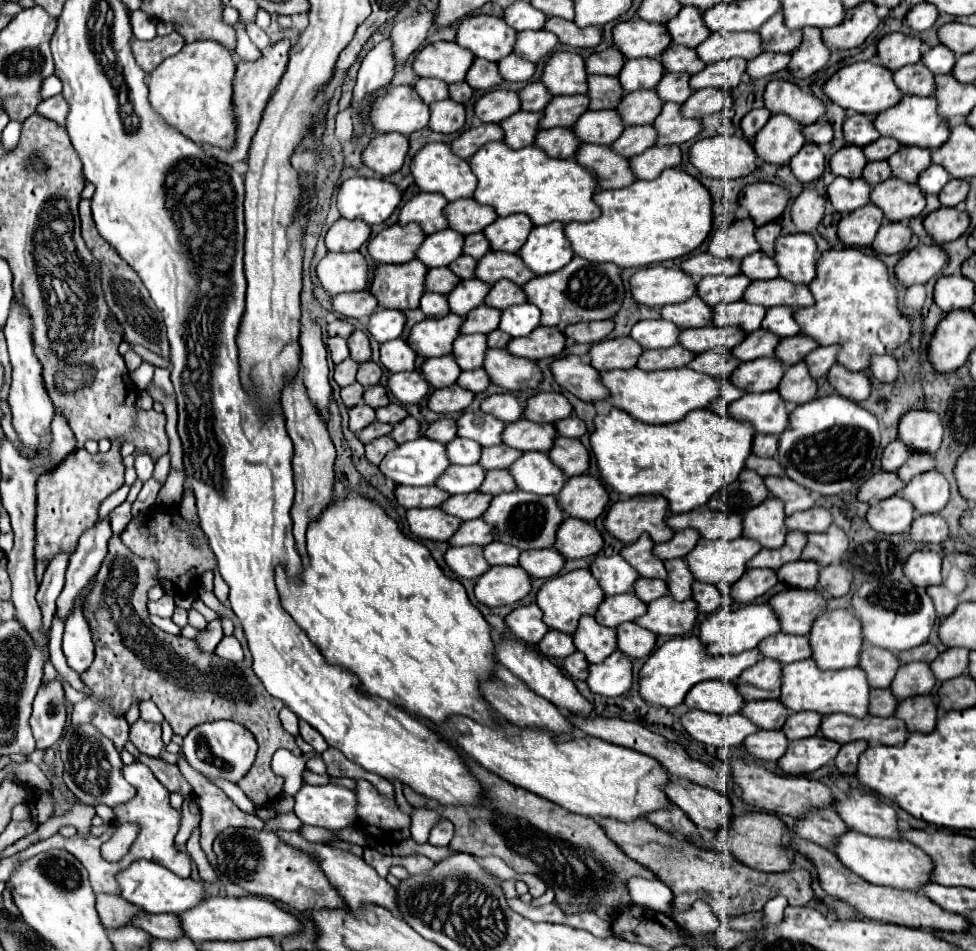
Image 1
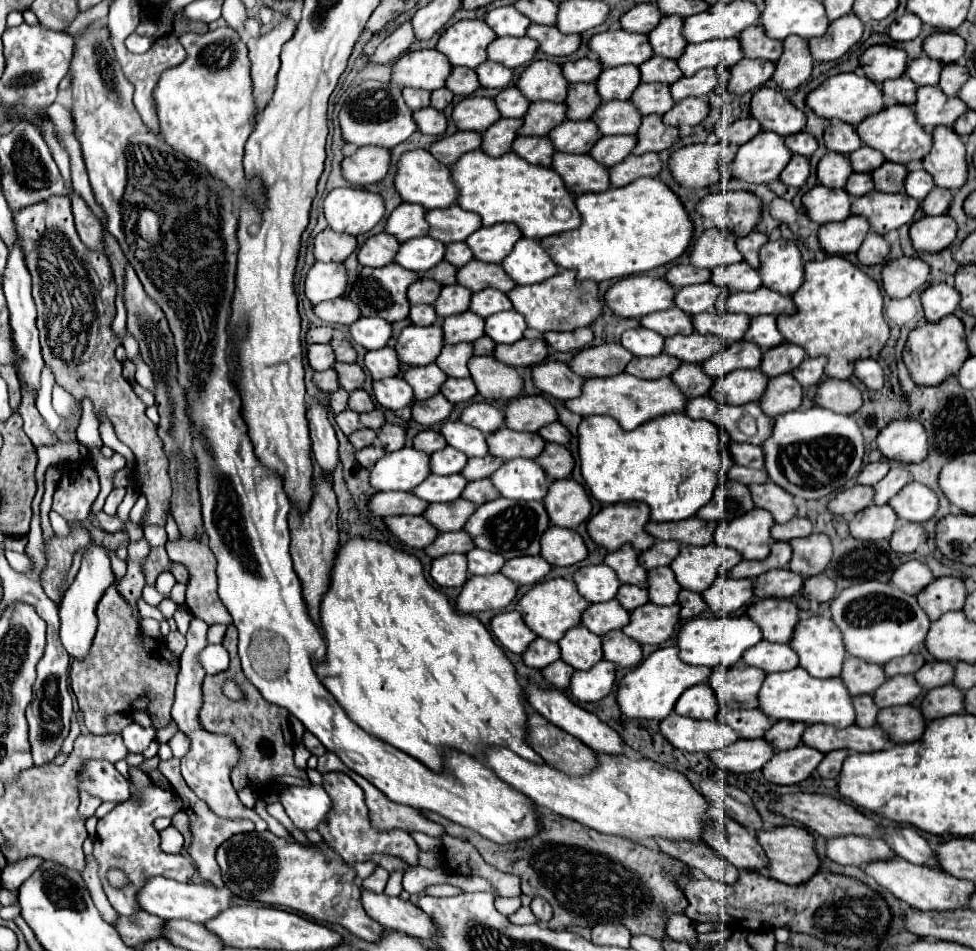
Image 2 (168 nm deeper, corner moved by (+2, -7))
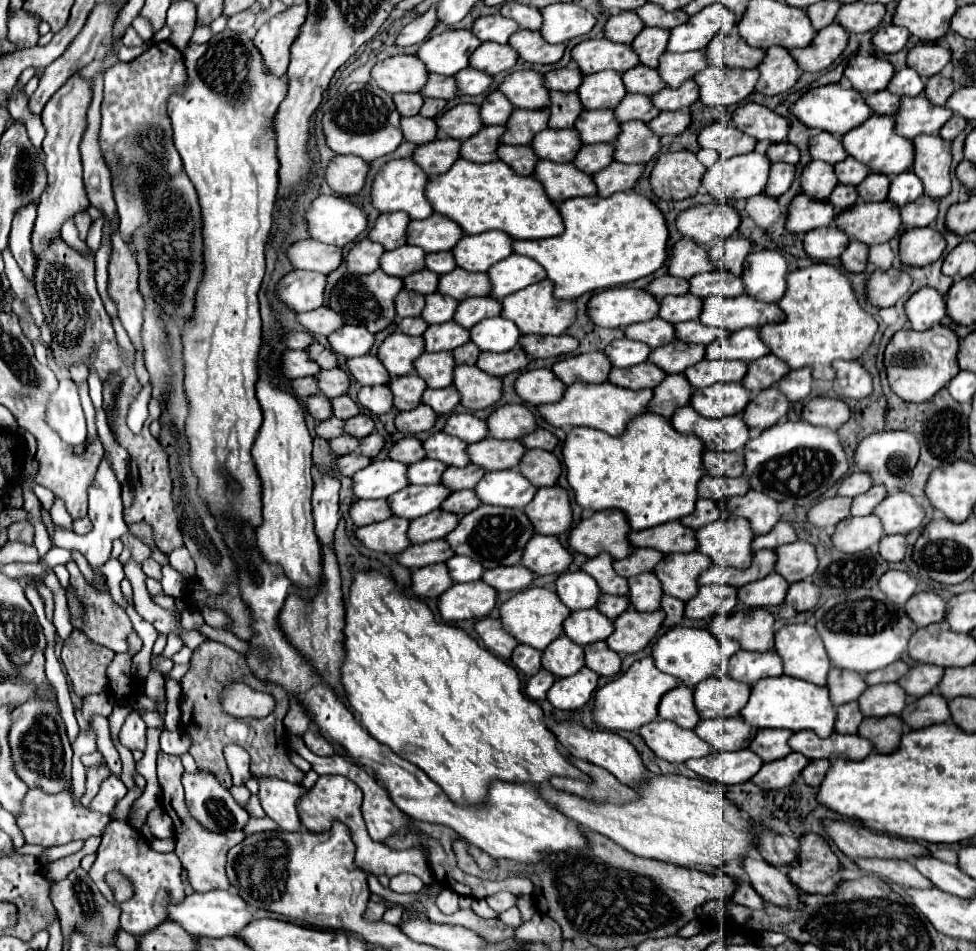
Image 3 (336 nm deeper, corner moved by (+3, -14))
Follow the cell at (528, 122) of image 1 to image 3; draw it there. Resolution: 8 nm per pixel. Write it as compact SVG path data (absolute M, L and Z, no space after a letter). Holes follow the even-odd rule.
M485 126L481 132L471 136L461 146L461 158L471 162L493 162L497 160L499 138L505 134L505 126Z

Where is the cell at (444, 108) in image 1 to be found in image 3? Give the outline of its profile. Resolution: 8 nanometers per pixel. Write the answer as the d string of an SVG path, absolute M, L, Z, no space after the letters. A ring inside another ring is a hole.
M411 116L411 118L401 118L401 130L405 140L413 144L427 144L433 142L437 136L437 124L431 118L423 116Z

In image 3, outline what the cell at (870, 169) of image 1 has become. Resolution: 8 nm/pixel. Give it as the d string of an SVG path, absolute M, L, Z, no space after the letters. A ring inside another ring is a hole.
M837 184L835 190L833 190L831 196L829 196L829 202L831 202L833 206L845 210L845 208L853 206L853 204L857 202L857 198L859 198L859 194L857 194L857 188L855 188L855 186L849 186L849 184Z

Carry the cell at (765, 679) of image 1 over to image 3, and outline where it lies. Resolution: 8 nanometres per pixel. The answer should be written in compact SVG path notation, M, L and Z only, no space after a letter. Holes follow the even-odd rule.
M711 676L695 686L695 706L701 718L737 716L747 704L751 686L729 676Z

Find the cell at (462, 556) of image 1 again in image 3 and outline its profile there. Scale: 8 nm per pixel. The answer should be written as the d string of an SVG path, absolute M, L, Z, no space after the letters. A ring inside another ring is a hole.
M443 564L413 570L413 594L419 598L439 598L453 586L453 578Z

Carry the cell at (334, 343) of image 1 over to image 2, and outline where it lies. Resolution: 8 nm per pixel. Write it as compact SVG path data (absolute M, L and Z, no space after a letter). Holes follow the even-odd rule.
M308 345L308 363L314 371L326 371L334 365L334 361L330 345Z

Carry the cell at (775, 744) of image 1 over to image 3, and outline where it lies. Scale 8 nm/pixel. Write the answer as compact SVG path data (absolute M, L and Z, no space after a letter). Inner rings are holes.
M745 748L737 752L711 752L705 758L687 760L685 764L699 776L705 776L713 782L743 784L759 772L763 760L749 748Z

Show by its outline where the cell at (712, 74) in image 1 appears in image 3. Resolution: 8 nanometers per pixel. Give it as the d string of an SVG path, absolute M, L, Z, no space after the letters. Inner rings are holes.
M693 80L683 82L679 88L663 88L651 96L653 106L659 110L687 110L699 100L699 90Z

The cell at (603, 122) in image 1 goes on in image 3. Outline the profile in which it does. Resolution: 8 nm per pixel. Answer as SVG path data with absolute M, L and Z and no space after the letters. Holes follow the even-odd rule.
M547 128L533 138L531 148L543 160L573 162L581 148L581 138L575 128L565 128L565 130Z

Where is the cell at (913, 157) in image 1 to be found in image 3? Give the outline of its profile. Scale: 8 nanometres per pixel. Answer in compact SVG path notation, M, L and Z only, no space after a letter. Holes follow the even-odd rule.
M869 174L859 186L857 186L859 196L865 202L881 202L887 200L889 194L889 178L885 174Z

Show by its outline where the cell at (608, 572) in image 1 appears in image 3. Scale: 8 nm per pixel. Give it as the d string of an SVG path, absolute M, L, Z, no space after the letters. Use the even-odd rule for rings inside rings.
M583 570L561 574L555 586L561 602L569 606L569 610L587 610L591 606L597 606L601 596L597 582L593 582L593 578L589 578L589 574Z

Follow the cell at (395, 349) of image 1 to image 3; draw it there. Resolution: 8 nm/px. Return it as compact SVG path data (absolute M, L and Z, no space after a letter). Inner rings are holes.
M373 354L367 356L359 356L359 358L351 358L349 362L349 370L353 374L353 378L361 384L361 386L373 386L373 384L387 384L391 380L389 372L383 368L381 360Z

